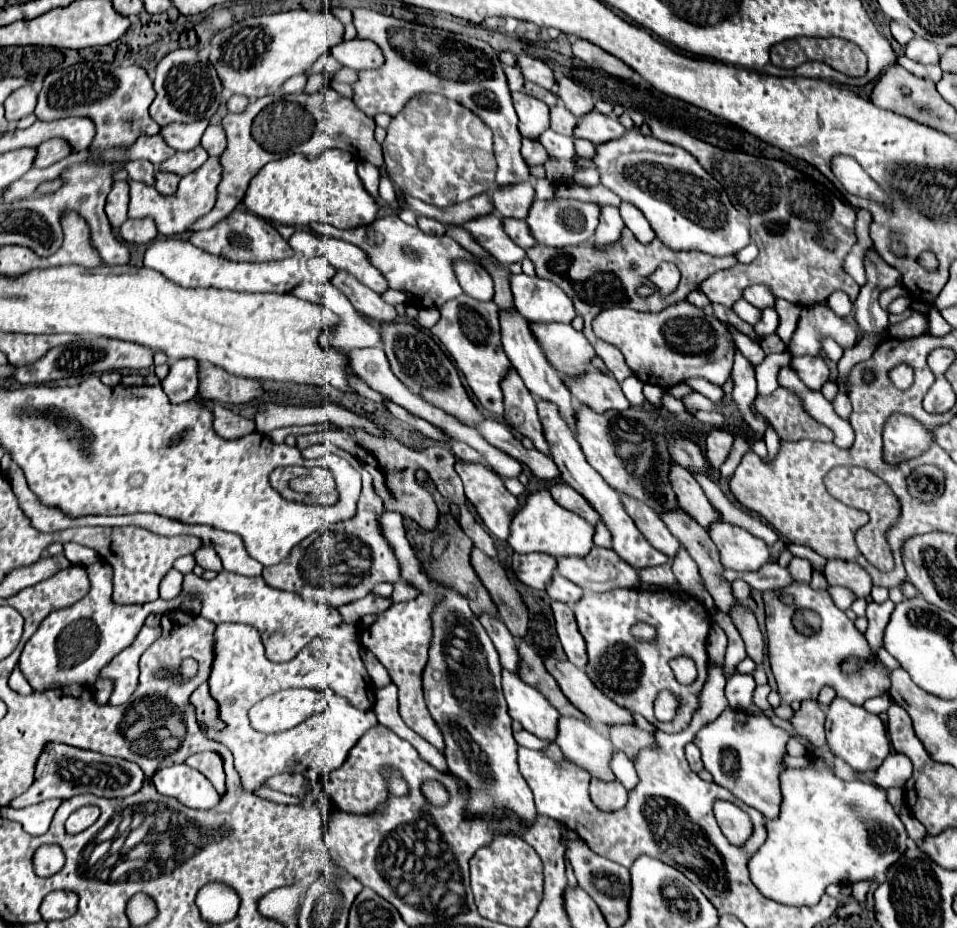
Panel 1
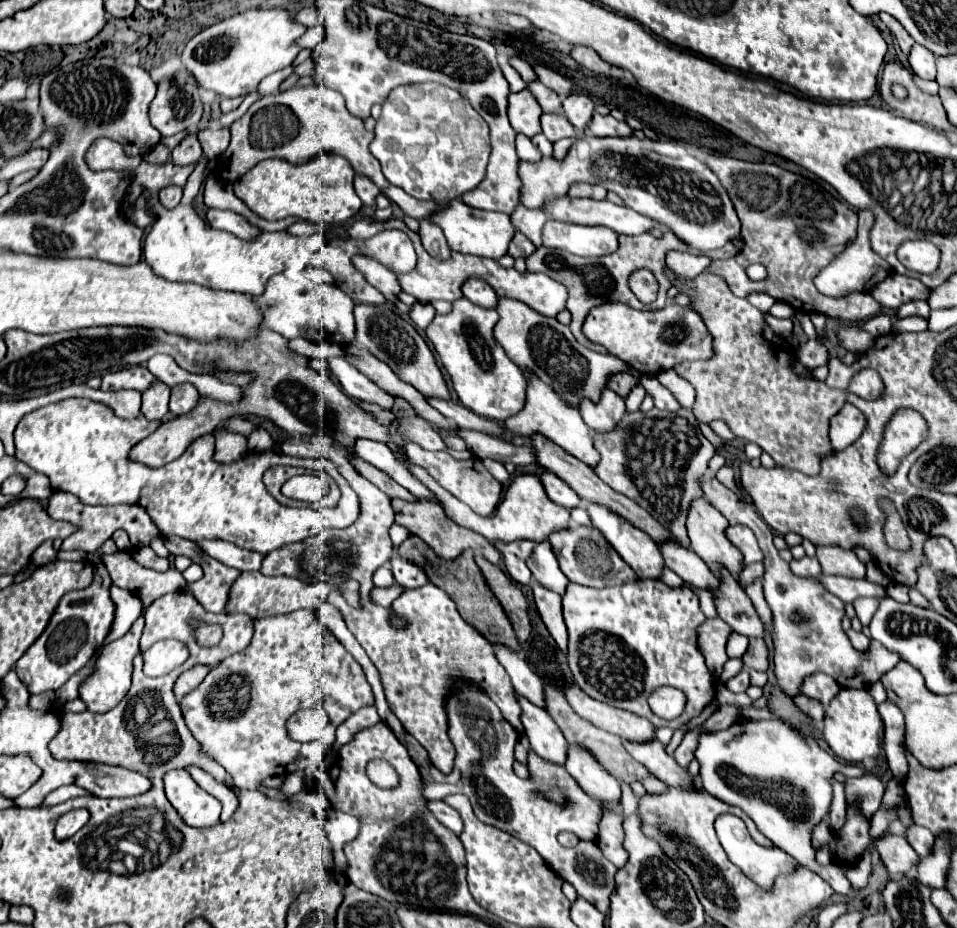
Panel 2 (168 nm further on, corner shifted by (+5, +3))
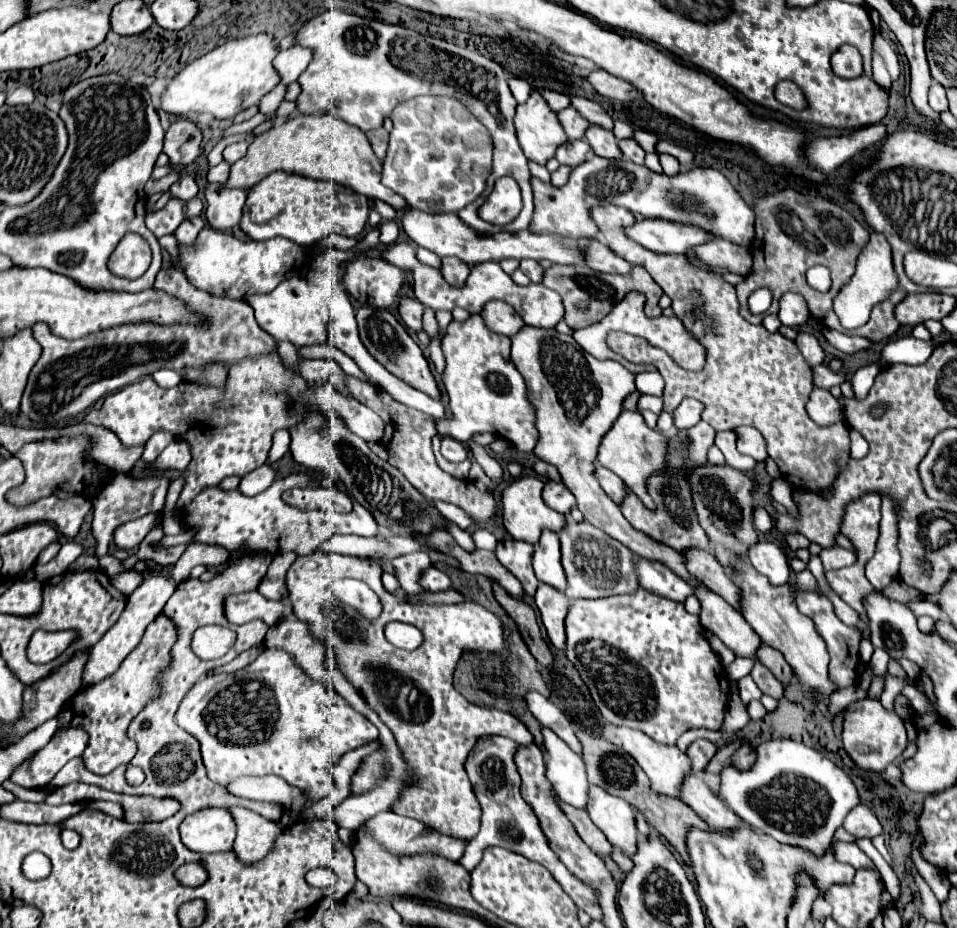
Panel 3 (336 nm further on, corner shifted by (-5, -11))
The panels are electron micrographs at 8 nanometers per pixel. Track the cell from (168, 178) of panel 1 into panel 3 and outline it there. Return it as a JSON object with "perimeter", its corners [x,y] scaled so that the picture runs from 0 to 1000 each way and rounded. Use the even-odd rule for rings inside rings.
{"perimeter":[[[205,233],[205,235],[194,235],[194,237],[186,244],[186,248],[182,250],[182,254],[184,254],[186,261],[190,261],[190,263],[201,263],[211,246],[213,246],[213,237],[211,237],[211,235],[207,235],[207,233]]]}

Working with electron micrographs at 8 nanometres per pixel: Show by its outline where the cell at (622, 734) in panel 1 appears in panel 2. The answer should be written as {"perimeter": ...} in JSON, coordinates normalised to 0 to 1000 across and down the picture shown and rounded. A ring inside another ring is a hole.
{"perimeter":[[[688,797],[675,800],[675,802],[660,802],[652,800],[652,806],[660,817],[665,817],[669,823],[673,823],[685,838],[690,838],[698,847],[711,847],[715,851],[723,851],[727,845],[721,838],[719,830],[713,828],[700,813],[696,813],[696,804]]]}

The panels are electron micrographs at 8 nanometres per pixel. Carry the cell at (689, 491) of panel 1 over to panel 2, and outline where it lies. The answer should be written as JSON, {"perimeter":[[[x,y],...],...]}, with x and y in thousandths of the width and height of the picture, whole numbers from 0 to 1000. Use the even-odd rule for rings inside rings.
{"perimeter":[[[731,537],[731,541],[723,541],[723,550],[719,554],[719,580],[721,580],[721,591],[738,606],[738,610],[744,614],[744,619],[748,623],[754,623],[752,614],[754,610],[765,619],[767,625],[773,625],[773,614],[777,612],[775,608],[775,597],[773,593],[759,580],[759,569],[761,569],[761,560],[744,545],[740,543],[736,537]]]}

